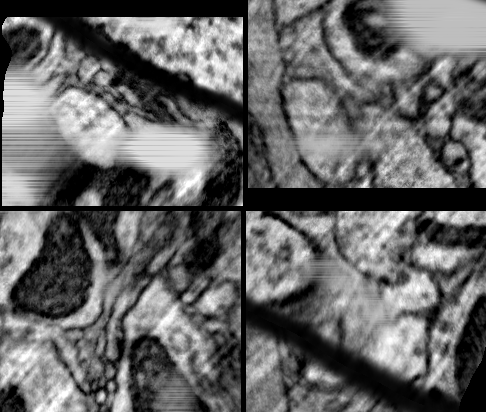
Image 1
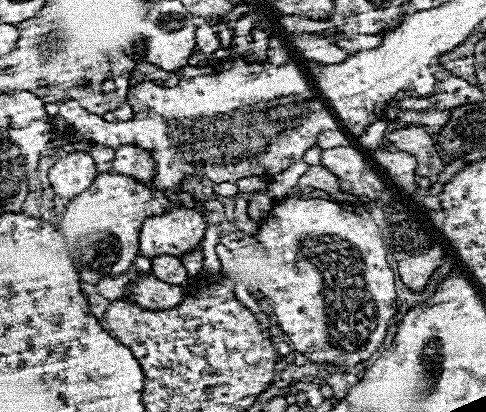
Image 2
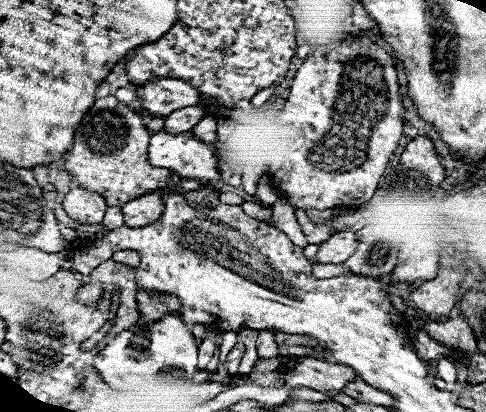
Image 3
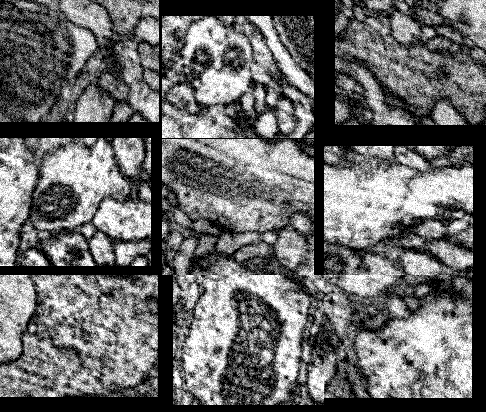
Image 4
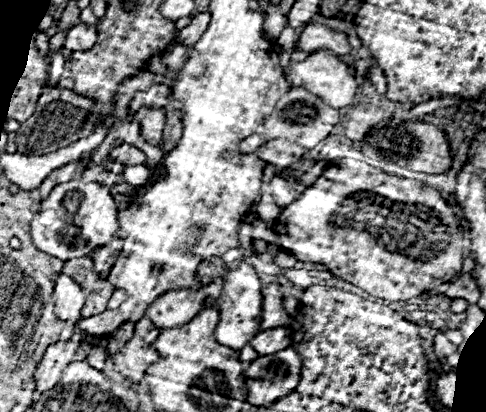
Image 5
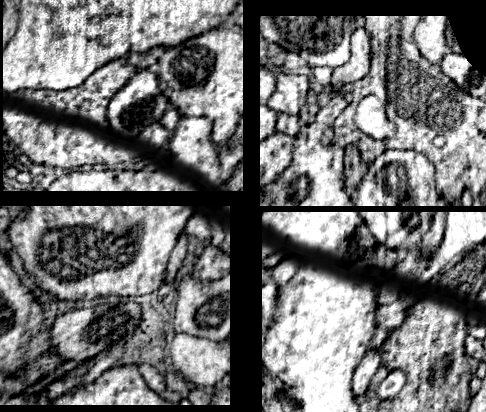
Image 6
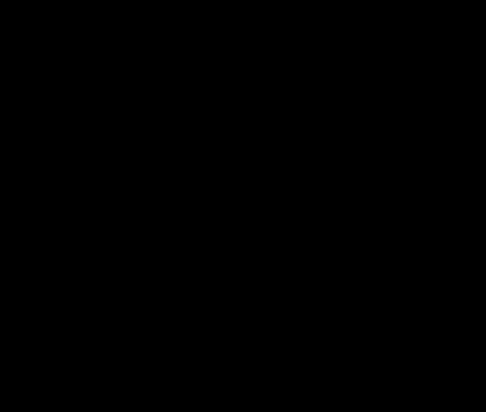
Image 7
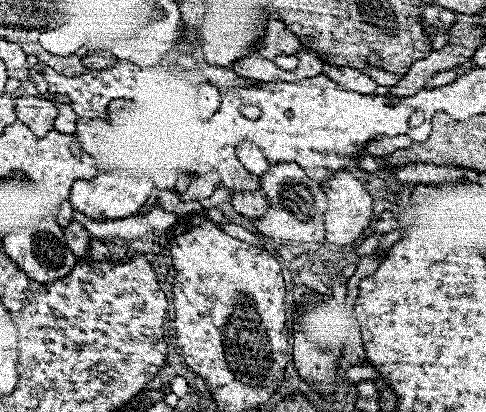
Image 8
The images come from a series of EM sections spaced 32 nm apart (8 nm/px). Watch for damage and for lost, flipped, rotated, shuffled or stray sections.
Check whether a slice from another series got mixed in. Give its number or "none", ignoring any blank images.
1

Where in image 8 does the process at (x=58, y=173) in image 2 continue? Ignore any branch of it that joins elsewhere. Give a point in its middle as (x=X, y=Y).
(x=38, y=114)

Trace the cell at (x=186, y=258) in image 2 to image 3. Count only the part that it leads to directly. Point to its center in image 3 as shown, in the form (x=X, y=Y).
(x=206, y=131)

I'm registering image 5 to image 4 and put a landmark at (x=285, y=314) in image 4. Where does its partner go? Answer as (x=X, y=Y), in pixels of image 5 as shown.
(x=357, y=182)

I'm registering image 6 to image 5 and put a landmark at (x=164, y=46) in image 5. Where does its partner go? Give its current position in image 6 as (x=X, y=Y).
(x=394, y=341)

